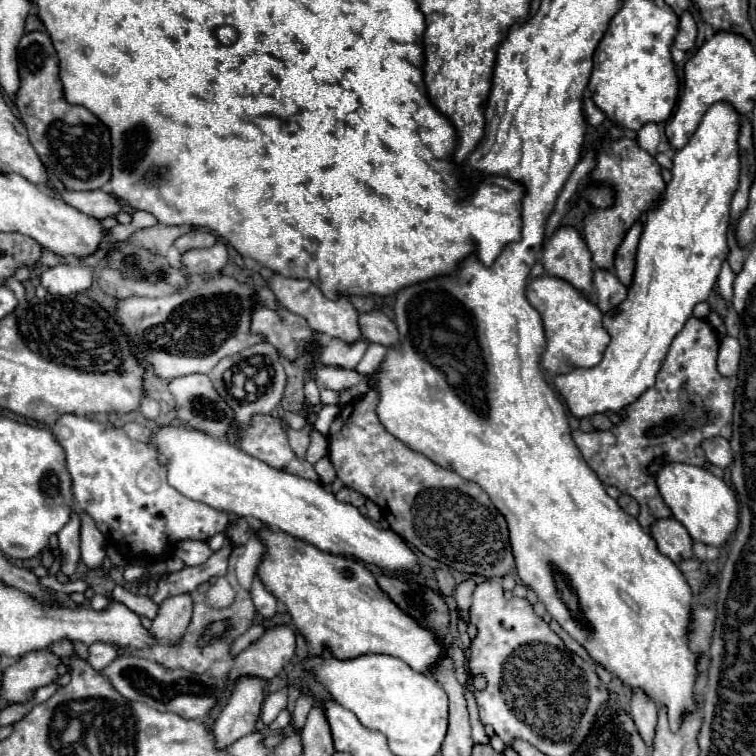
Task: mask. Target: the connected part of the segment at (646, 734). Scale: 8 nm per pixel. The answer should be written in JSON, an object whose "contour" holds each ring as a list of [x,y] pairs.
{"contour":[[[633,689],[631,717],[635,721],[637,733],[641,735],[645,745],[651,749],[653,737],[655,737],[655,725],[657,725],[657,705],[653,705],[653,701],[645,697],[645,693],[637,693],[637,689]]]}

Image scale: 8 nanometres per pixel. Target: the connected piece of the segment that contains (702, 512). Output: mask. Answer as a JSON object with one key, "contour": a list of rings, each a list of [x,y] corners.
{"contour":[[[687,463],[665,465],[657,473],[657,487],[661,497],[673,511],[673,517],[685,525],[685,529],[695,541],[721,547],[727,543],[727,539],[739,525],[739,507],[735,493],[725,485],[723,479],[715,477],[711,471],[703,467]]]}

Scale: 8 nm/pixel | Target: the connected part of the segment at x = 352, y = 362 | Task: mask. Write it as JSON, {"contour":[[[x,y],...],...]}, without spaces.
{"contour":[[[333,337],[323,339],[323,351],[319,355],[321,365],[333,365],[341,369],[355,369],[361,357],[367,351],[365,341],[357,341],[353,345],[345,345],[343,341],[337,341]]]}

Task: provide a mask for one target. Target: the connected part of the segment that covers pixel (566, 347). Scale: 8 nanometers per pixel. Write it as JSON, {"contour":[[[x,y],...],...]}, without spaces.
{"contour":[[[543,275],[527,285],[527,301],[535,307],[543,319],[547,347],[541,355],[541,367],[549,373],[571,373],[575,367],[593,367],[601,361],[605,345],[609,345],[609,335],[603,329],[603,313],[597,305],[581,295],[573,285],[563,279]]]}

